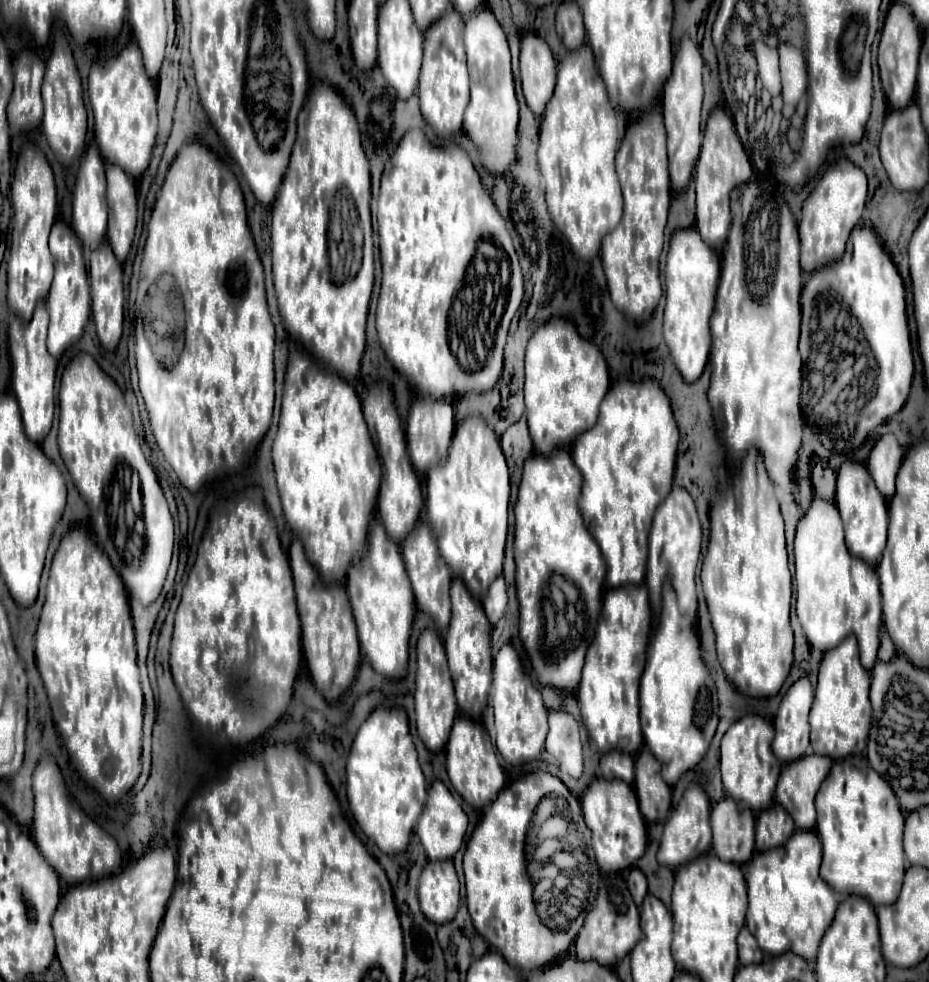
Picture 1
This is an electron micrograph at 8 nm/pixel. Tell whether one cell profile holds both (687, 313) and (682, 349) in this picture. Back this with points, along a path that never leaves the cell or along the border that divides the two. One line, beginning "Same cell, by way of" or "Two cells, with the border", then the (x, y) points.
Same cell, by way of (687, 348)

